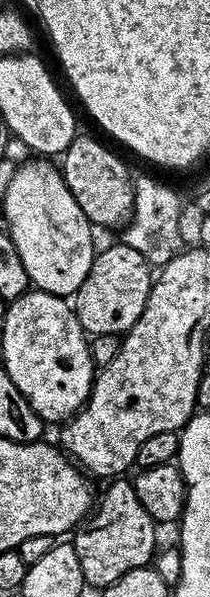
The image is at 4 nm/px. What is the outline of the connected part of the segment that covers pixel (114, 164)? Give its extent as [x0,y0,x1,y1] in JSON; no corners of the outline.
[59,135,134,230]

